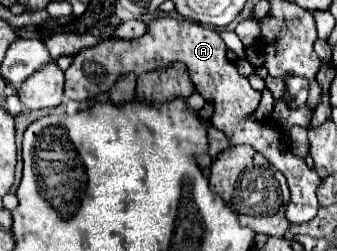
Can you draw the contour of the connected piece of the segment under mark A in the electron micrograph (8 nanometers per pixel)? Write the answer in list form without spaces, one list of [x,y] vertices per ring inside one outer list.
[[[170,16],[152,20],[148,24],[148,32],[142,38],[124,40],[124,38],[108,38],[100,40],[92,48],[84,48],[84,52],[78,52],[74,56],[72,66],[66,70],[66,84],[64,84],[64,96],[72,100],[88,100],[90,98],[90,84],[92,84],[92,98],[98,92],[108,92],[110,86],[118,80],[122,72],[148,72],[156,68],[166,68],[170,62],[180,60],[188,66],[190,80],[196,86],[196,92],[202,94],[206,100],[214,102],[214,114],[212,114],[212,126],[222,130],[232,144],[248,144],[262,152],[288,180],[292,200],[286,208],[286,218],[292,224],[304,224],[312,220],[318,212],[318,200],[316,200],[316,188],[320,184],[320,176],[306,166],[306,162],[298,156],[294,156],[286,142],[284,134],[256,118],[252,118],[254,110],[260,104],[260,92],[252,90],[248,80],[242,78],[232,62],[226,58],[226,44],[220,38],[220,34],[212,28],[204,28],[190,20],[176,20]]]

